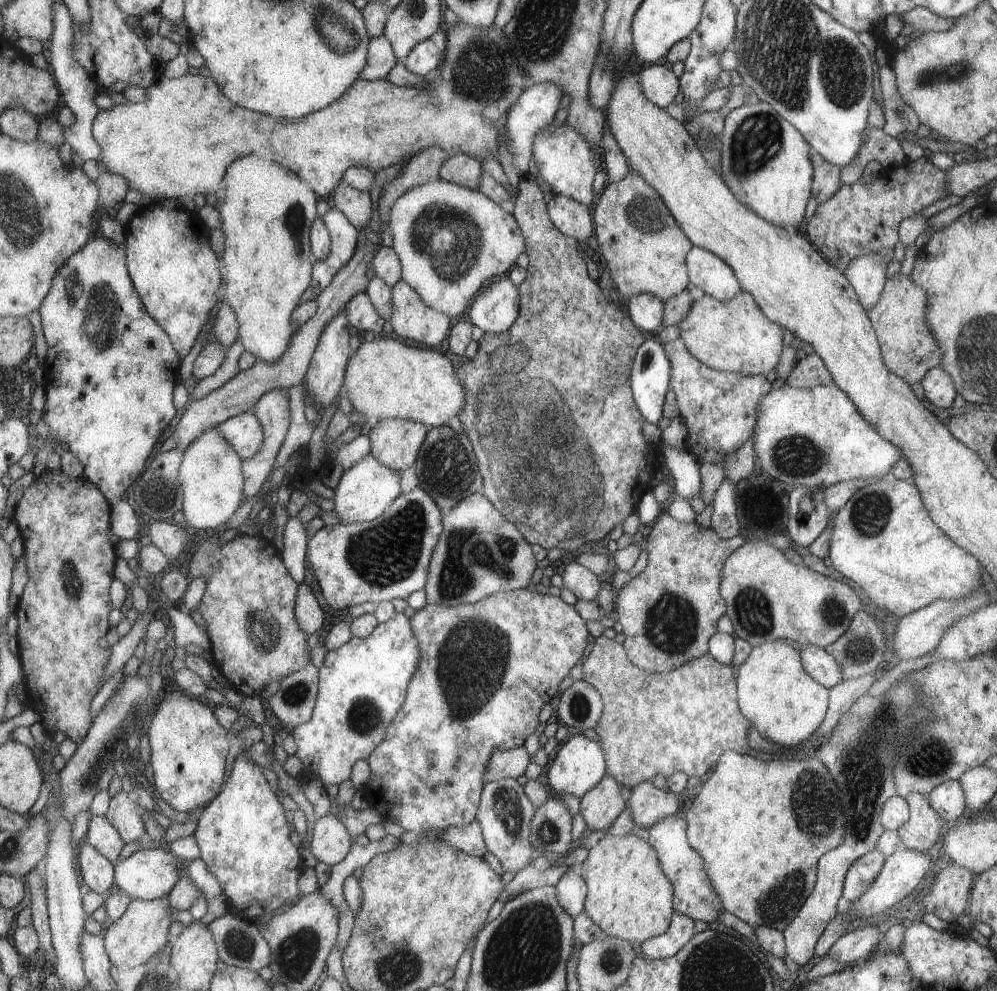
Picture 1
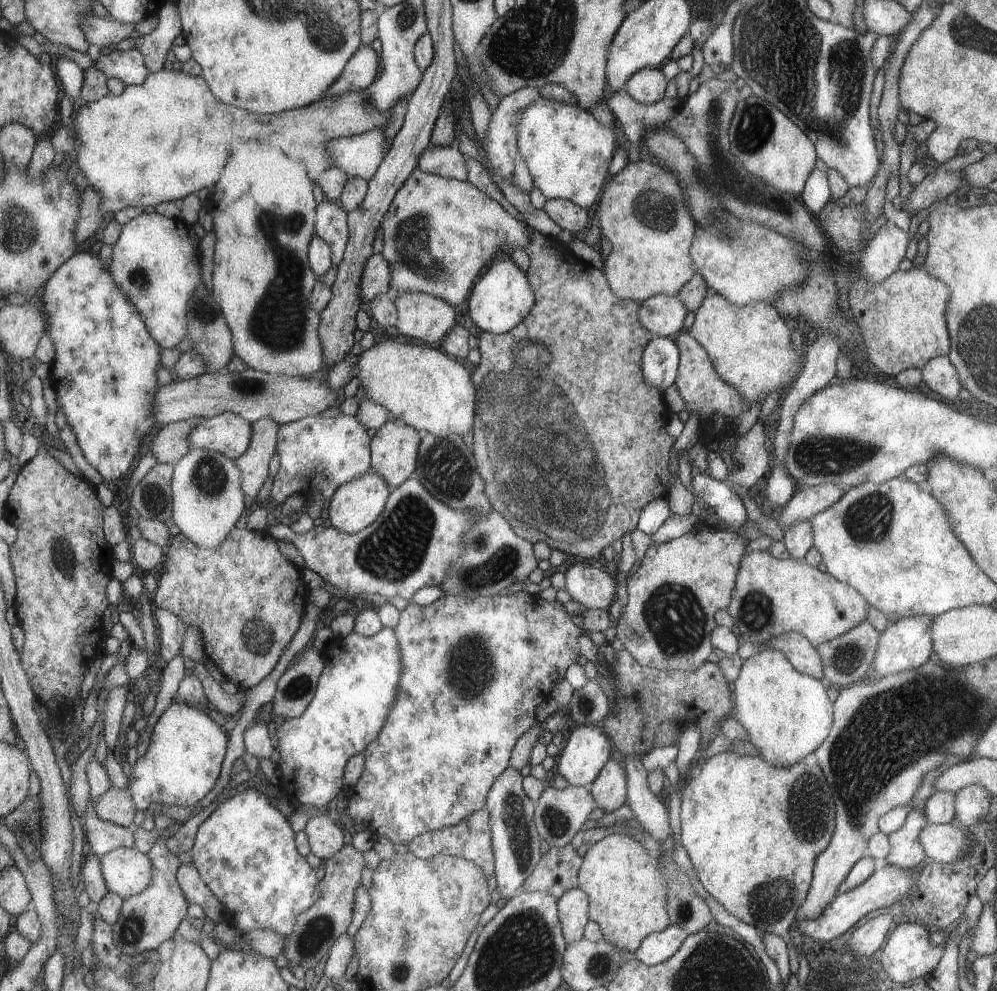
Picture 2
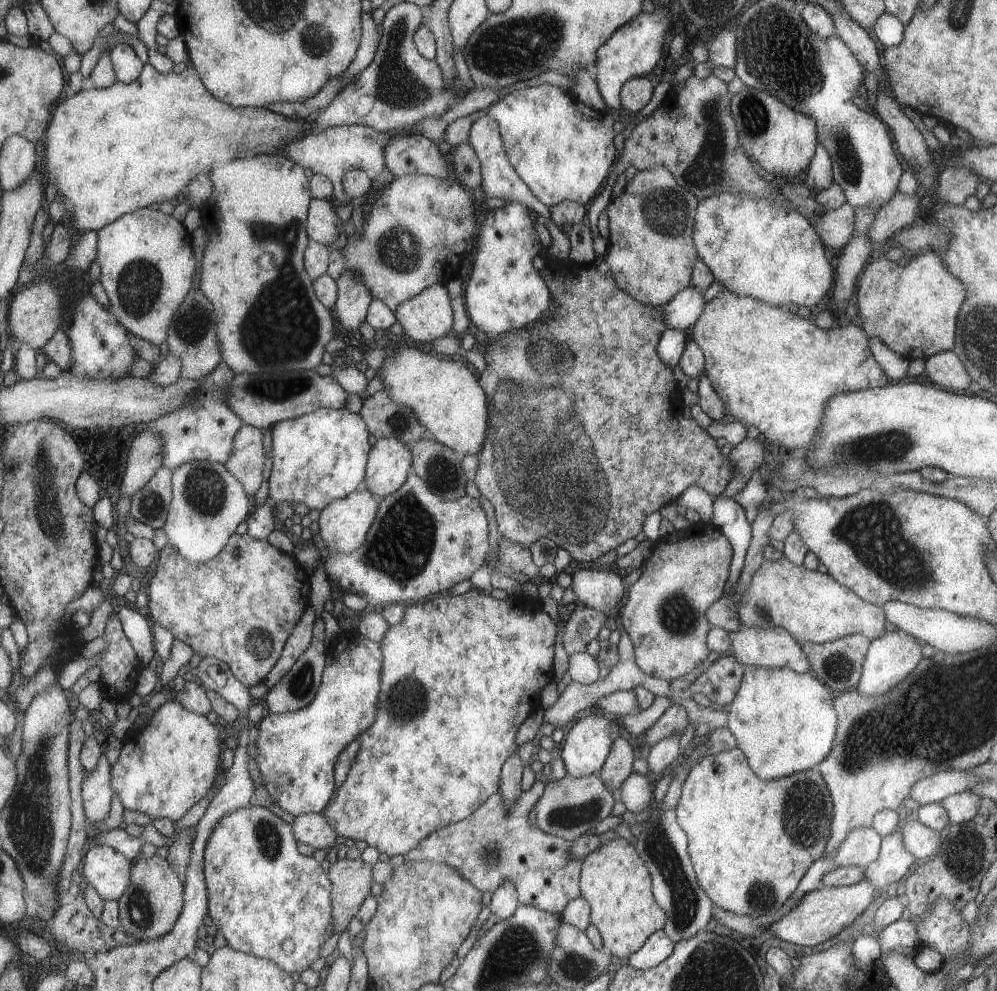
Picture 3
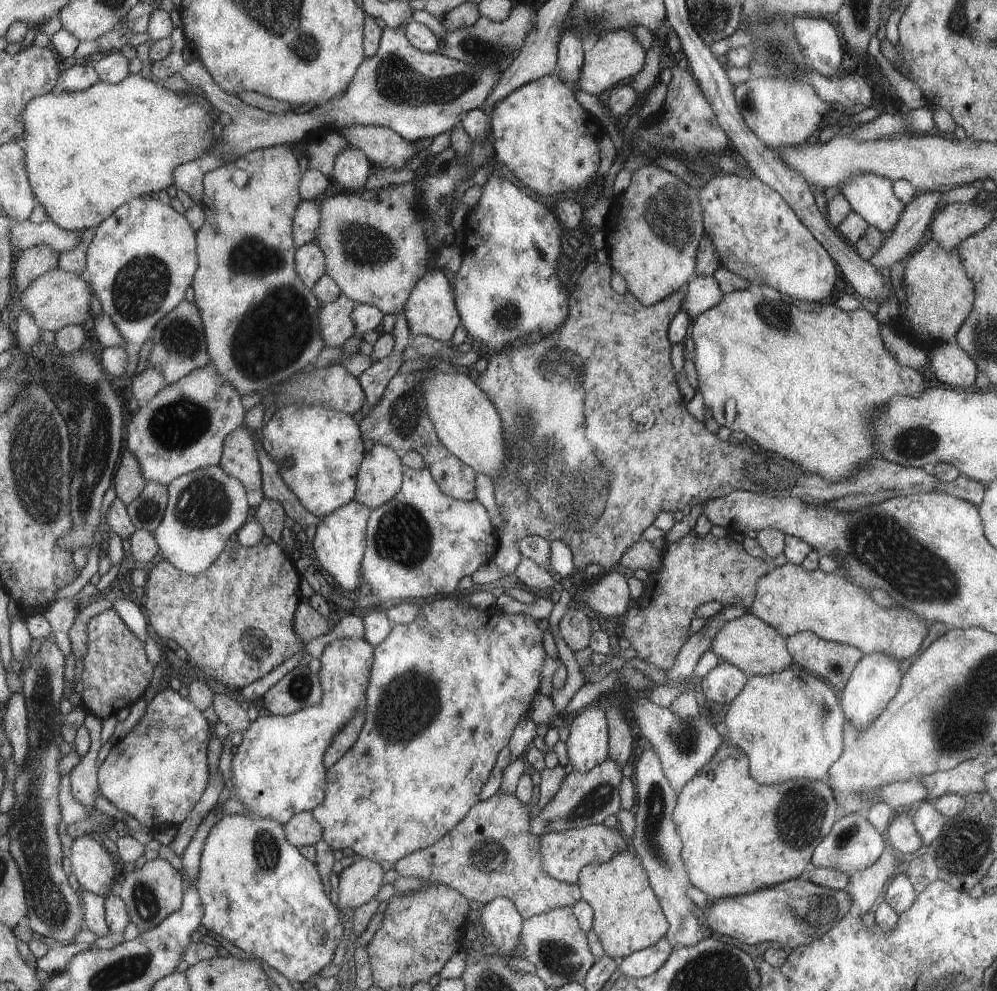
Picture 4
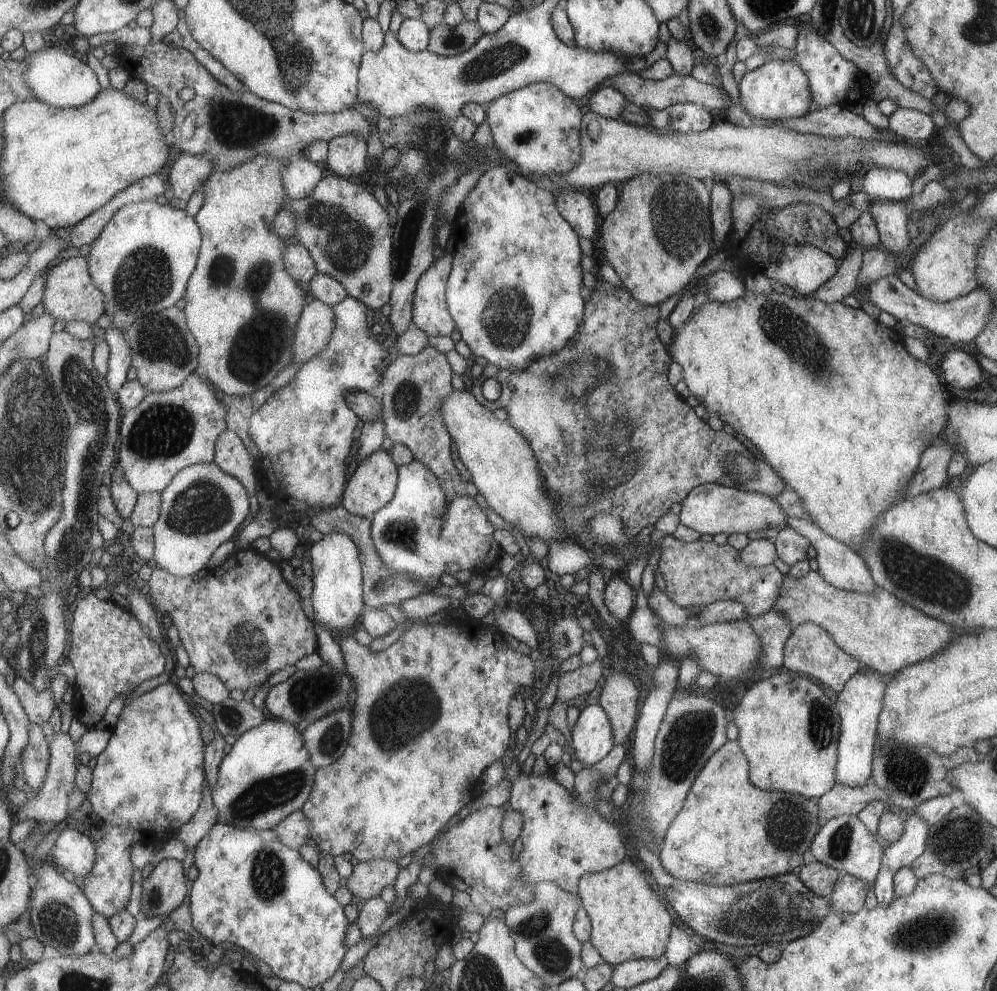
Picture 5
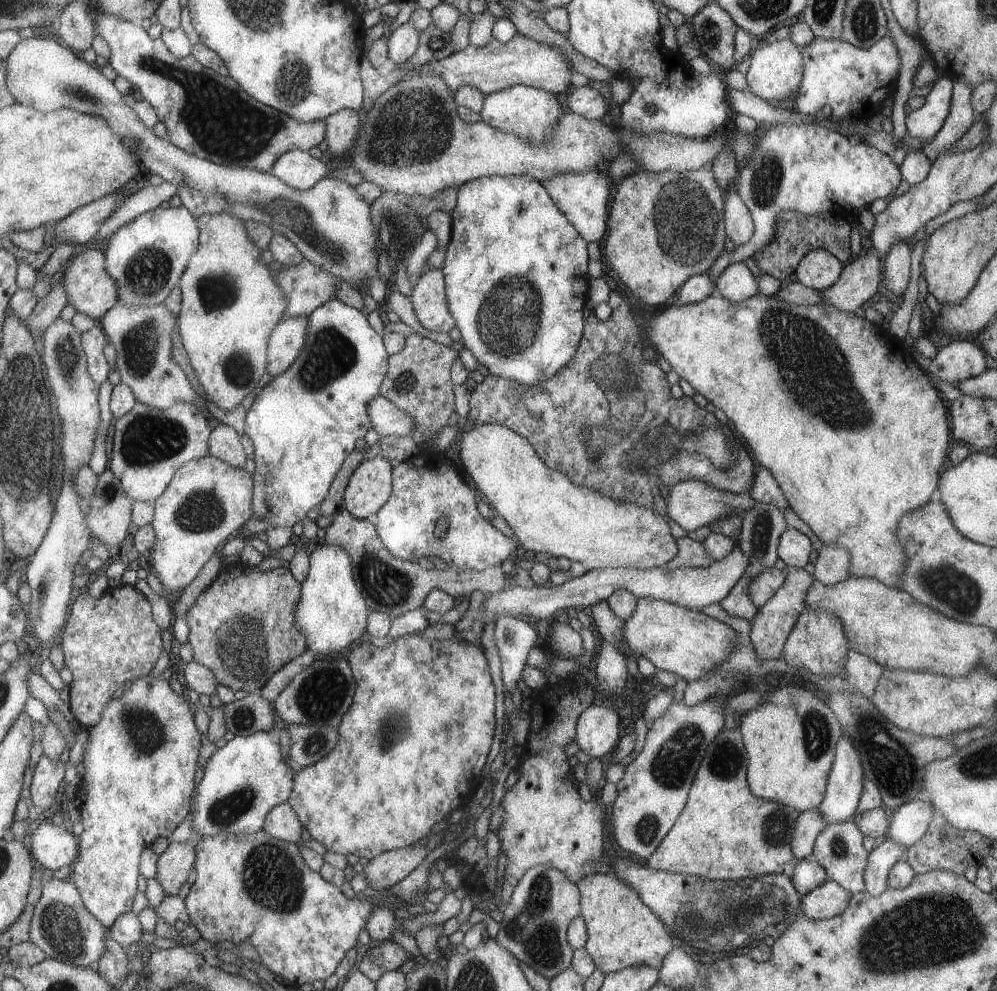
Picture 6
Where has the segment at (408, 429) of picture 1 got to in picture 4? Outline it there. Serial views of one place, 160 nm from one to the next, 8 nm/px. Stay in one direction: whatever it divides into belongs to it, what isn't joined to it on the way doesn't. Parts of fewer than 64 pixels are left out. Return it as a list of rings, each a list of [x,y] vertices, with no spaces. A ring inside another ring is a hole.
[[[371,444],[357,475],[353,500],[371,510],[385,504],[400,490],[401,472],[399,456],[390,447]]]

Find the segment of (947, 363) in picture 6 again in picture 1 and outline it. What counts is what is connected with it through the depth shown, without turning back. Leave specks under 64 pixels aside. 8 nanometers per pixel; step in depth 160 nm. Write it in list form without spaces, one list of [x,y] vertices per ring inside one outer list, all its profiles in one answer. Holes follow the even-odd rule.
[[[939,366],[931,368],[921,381],[926,400],[939,408],[949,408],[957,402],[952,378]]]

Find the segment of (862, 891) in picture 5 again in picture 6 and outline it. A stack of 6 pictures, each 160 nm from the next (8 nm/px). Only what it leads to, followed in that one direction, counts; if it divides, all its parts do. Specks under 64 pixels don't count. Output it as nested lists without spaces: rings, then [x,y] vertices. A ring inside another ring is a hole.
[[[827,880],[817,889],[802,897],[802,917],[805,919],[828,919],[846,909],[851,893],[835,881]]]

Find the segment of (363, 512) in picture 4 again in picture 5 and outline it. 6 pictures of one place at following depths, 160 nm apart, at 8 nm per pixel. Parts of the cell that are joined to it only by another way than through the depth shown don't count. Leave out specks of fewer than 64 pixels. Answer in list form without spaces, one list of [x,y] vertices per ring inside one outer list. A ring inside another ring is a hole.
[[[333,532],[315,541],[309,553],[312,568],[312,592],[309,594],[308,601],[313,610],[313,618],[317,626],[325,628],[335,636],[335,630],[351,628],[353,622],[357,624],[357,618],[363,610],[363,604],[361,604],[361,580],[363,578],[361,578],[357,548],[349,536]]]

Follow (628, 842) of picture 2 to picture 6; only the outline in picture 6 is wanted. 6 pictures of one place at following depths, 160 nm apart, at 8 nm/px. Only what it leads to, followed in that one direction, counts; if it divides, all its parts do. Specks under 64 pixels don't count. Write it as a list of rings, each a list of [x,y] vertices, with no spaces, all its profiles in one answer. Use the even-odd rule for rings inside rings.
[[[591,873],[580,878],[576,886],[581,894],[580,915],[587,933],[584,947],[595,968],[605,975],[626,966],[650,966],[658,970],[671,950],[671,940],[663,930],[662,919],[639,895],[613,873]]]

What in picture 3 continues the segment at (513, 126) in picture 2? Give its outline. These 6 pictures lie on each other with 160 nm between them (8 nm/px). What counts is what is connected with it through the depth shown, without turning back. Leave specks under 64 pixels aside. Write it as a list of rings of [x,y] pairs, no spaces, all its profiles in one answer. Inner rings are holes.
[[[483,115],[473,120],[471,123],[467,143],[475,151],[475,156],[480,164],[480,186],[478,194],[482,199],[486,198],[501,198],[501,200],[513,200],[513,202],[521,202],[523,206],[530,208],[530,211],[534,215],[538,215],[543,218],[544,221],[551,220],[549,208],[544,204],[541,204],[533,194],[531,190],[521,182],[517,173],[511,168],[511,164],[505,156],[505,150],[503,150],[503,143],[497,130],[497,122],[493,122],[491,116]]]

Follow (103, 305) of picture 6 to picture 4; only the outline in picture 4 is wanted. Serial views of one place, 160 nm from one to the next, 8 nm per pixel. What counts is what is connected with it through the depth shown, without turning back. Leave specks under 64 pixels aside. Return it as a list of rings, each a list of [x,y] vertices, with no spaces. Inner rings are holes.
[[[55,268],[37,278],[25,292],[20,302],[23,308],[33,312],[41,331],[50,330],[58,333],[68,325],[82,325],[91,314],[91,295],[95,296],[92,283],[84,274],[75,274],[63,268]]]

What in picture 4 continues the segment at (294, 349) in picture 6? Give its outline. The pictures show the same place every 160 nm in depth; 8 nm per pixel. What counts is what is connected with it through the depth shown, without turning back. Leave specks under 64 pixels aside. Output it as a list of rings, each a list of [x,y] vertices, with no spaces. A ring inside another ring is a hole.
[[[342,293],[335,301],[321,304],[317,312],[317,326],[324,347],[337,348],[355,336],[351,324],[351,310],[355,304]]]

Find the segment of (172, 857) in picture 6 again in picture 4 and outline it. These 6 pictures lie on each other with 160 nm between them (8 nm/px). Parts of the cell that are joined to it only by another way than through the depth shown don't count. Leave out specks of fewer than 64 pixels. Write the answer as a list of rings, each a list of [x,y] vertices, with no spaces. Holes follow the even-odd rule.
[[[158,857],[146,861],[139,870],[128,870],[122,874],[117,895],[125,900],[131,916],[131,925],[134,925],[136,930],[141,930],[141,932],[149,930],[149,928],[159,925],[159,922],[162,922],[163,918],[169,914],[179,910],[179,906],[182,906],[181,894],[184,894],[181,890],[179,874],[180,872],[173,870],[173,866],[167,860]]]

